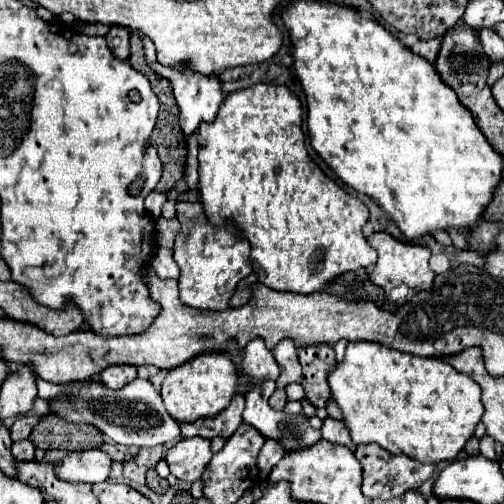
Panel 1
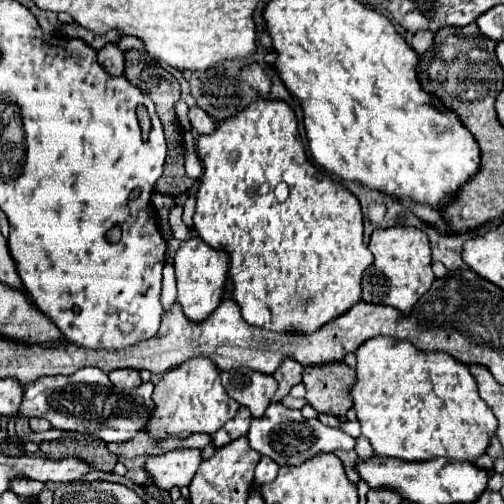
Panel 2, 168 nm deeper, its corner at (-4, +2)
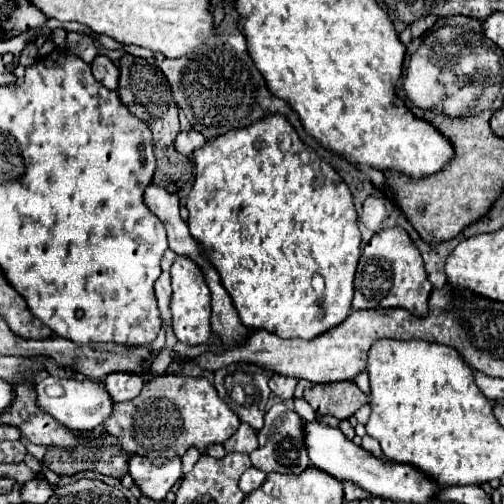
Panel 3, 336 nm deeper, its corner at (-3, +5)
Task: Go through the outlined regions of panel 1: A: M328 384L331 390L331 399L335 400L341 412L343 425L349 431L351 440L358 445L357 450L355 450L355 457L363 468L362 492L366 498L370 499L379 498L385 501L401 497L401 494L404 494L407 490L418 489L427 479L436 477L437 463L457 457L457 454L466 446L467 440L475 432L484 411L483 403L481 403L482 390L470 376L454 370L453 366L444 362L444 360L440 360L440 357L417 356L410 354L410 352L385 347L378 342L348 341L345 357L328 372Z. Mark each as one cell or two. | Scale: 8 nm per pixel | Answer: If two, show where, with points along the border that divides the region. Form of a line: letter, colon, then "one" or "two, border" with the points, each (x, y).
A: two, border (358, 445), (373, 442), (393, 454), (403, 453), (418, 462), (436, 464)

